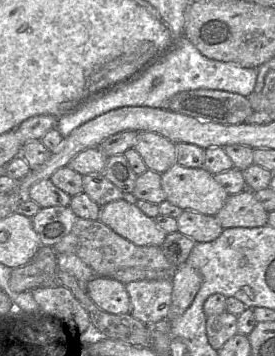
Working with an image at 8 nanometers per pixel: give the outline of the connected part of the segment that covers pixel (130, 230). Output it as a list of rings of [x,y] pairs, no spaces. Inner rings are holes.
[[[124,199],[110,202],[100,208],[99,220],[138,246],[161,247],[167,234],[158,227],[154,219],[145,215],[136,204]]]

